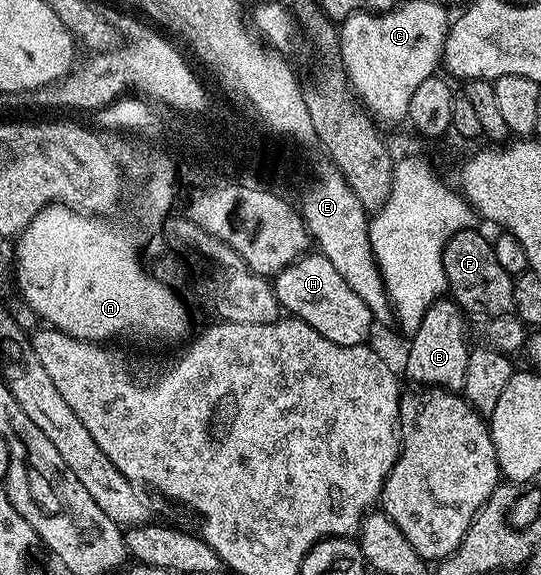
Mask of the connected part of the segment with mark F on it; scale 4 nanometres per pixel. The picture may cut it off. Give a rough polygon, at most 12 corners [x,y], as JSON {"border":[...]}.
{"border":[[477,229],[455,233],[441,258],[461,310],[508,316],[514,276]]}

